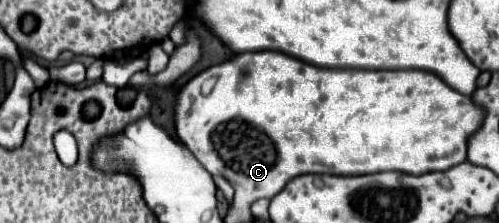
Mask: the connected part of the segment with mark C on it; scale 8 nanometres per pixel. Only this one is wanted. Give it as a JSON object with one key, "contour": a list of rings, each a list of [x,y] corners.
{"contour":[[[263,50],[240,53],[217,66],[207,68],[189,80],[177,96],[175,104],[175,128],[177,136],[187,144],[187,148],[195,154],[195,158],[205,166],[209,174],[219,174],[231,182],[235,188],[235,200],[243,200],[251,204],[259,198],[273,198],[291,178],[299,174],[373,174],[385,170],[397,170],[407,174],[427,174],[435,170],[447,170],[459,162],[467,160],[467,140],[479,130],[483,124],[483,108],[479,108],[469,96],[449,88],[437,74],[425,70],[335,70],[335,68],[319,68],[307,62],[301,62],[293,56],[281,54],[279,51]]]}

